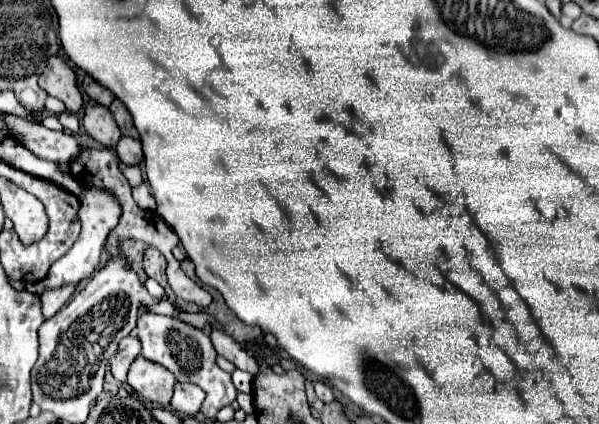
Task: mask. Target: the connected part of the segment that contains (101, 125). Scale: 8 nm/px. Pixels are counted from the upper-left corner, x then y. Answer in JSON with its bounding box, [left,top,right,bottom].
[83,101,121,149]

